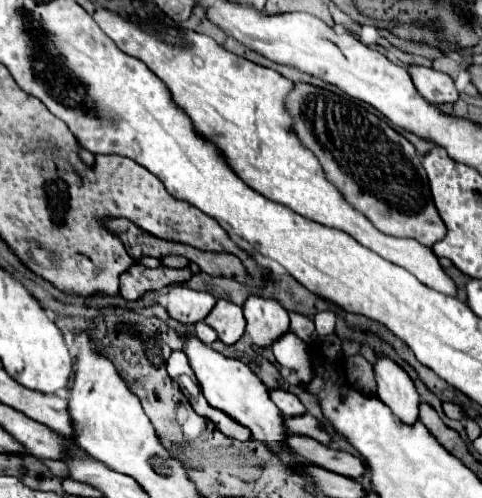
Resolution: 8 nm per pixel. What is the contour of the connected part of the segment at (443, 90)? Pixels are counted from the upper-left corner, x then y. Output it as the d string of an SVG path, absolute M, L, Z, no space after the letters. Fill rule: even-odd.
M409 66L409 74L415 82L415 88L421 96L425 96L431 104L443 104L443 102L457 102L459 92L451 80L451 76L437 72L433 68L425 66Z

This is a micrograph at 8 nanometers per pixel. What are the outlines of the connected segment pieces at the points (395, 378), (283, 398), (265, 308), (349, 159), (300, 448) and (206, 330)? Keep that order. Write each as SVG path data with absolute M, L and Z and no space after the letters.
M379 356L375 362L375 380L377 398L387 404L403 424L415 424L419 420L421 398L407 372L389 358Z
M271 390L271 400L277 404L277 408L287 416L287 418L293 418L293 416L301 416L305 414L305 406L299 402L299 398L291 392L285 392L285 390Z
M251 296L245 302L243 312L247 320L245 332L259 348L269 348L271 342L275 342L275 338L289 330L289 314L277 300Z
M303 82L293 86L285 106L293 118L293 132L299 136L303 146L307 146L319 158L327 180L343 194L343 198L347 198L347 202L351 202L351 206L355 206L355 210L371 220L377 230L397 238L415 238L427 248L433 248L433 244L445 236L445 224L435 210L427 176L413 144L393 130L383 118L357 104L353 98Z
M291 436L287 440L287 444L299 458L303 458L305 462L311 462L313 466L319 466L329 472L335 472L335 474L341 474L347 478L355 478L355 480L365 474L365 464L361 458L351 456L341 450L333 450L313 438Z
M197 322L197 324L195 324L195 336L197 336L201 342L207 342L207 346L217 340L215 330L211 330L211 326L207 326L205 322Z

